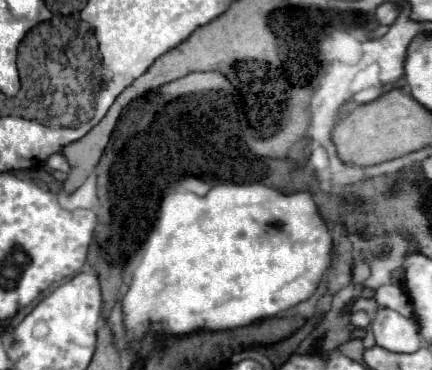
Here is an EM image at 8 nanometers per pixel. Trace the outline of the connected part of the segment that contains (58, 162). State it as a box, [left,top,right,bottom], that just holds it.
[44,153,70,171]

